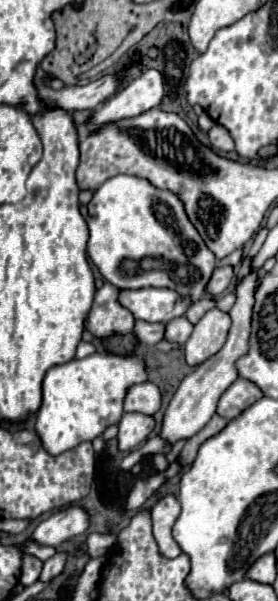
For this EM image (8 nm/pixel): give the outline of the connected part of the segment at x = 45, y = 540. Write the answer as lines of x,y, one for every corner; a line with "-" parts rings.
68,506
52,512
46,520
40,520
32,532
32,540
46,546
58,546
64,540
86,532
90,526
90,514
82,506

